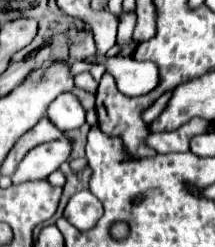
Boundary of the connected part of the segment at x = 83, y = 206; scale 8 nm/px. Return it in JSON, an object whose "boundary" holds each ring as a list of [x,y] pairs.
{"boundary":[[[78,191],[72,195],[64,209],[64,219],[78,229],[90,229],[102,217],[102,201],[90,191]]]}

